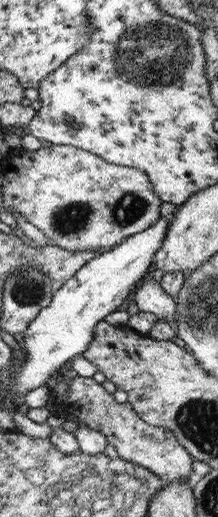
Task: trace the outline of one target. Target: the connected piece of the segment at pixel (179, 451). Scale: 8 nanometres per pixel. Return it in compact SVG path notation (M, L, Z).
M77 376L73 379L69 386L69 397L51 413L80 420L85 426L102 432L108 444L115 446L119 458L142 465L142 468L149 469L166 483L188 480L194 472L194 461L191 460L191 454L177 439L176 432L147 424L135 412L129 401L117 403L113 395L105 391L105 388L93 377Z

